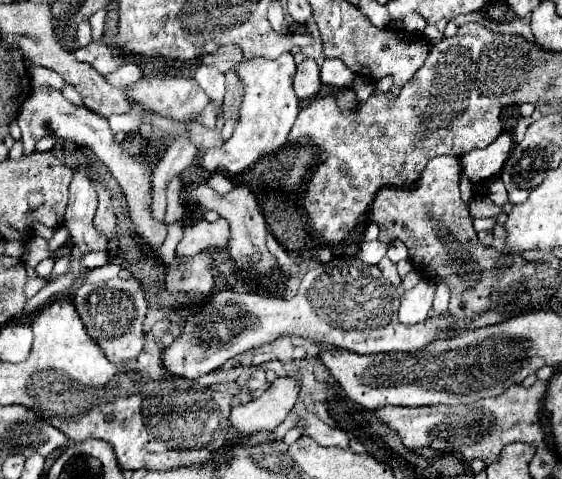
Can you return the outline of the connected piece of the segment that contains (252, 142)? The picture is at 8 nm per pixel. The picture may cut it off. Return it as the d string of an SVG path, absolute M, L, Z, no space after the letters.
M290 53L280 55L276 61L264 59L264 57L252 57L242 59L236 65L236 73L240 81L244 83L244 99L240 109L240 123L230 139L222 143L218 149L208 149L202 157L202 167L208 171L226 171L228 175L236 175L258 161L258 157L276 151L282 147L290 135L290 129L296 121L296 115L300 111L298 97L292 89L292 77L294 77L296 65Z

